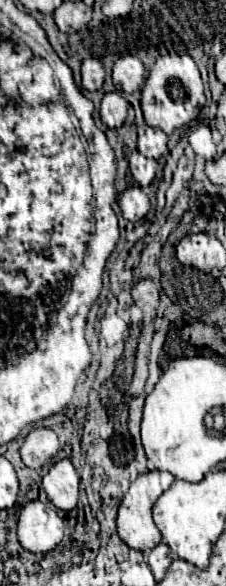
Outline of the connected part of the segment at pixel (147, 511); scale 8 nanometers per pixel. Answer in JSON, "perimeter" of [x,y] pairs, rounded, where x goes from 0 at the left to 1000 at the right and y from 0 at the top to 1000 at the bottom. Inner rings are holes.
{"perimeter":[[[673,802],[673,805],[619,809],[619,812],[575,826],[566,840],[549,843],[549,850],[540,850],[540,857],[531,857],[522,881],[513,881],[522,915],[531,915],[540,925],[558,925],[575,935],[602,935],[602,939],[619,939],[619,942],[646,942],[646,939],[673,939],[690,928],[708,928],[717,915],[708,915],[708,904],[690,901],[690,894],[673,891],[673,863],[681,863],[681,857],[699,853],[699,846],[761,829],[770,819],[779,819],[779,816],[770,816],[752,805]]]}

